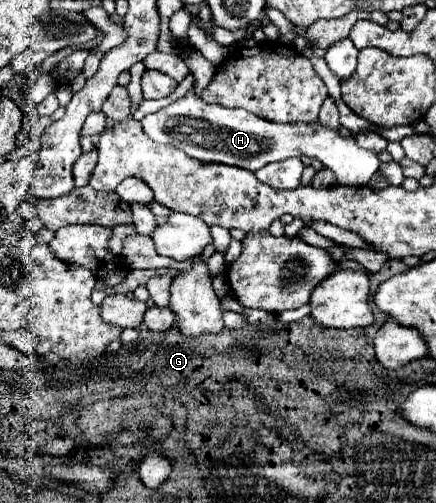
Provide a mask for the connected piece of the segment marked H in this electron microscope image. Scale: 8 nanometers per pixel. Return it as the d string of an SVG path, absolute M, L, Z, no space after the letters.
M195 86L189 88L189 92L179 98L177 102L169 104L167 108L161 108L157 114L147 114L141 120L143 132L161 144L169 144L175 148L181 148L187 156L203 160L203 162L219 162L219 164L227 164L227 166L237 166L237 168L245 168L245 170L259 170L269 162L279 162L291 156L309 156L309 158L319 158L329 170L333 170L337 184L343 186L365 186L369 182L369 178L379 170L381 160L379 160L379 152L375 150L365 150L361 148L353 136L343 138L337 130L325 126L323 122L315 120L315 122L295 122L295 124L281 124L281 122L271 122L271 120L263 120L247 110L231 110L231 108L223 108L219 104L207 104L201 98L197 98L195 94Z

